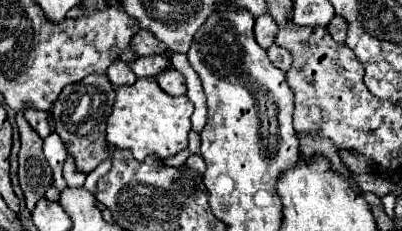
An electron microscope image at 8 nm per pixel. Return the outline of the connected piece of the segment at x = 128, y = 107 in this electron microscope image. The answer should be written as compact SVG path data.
M138 79L130 87L118 87L114 109L106 127L106 139L118 149L130 149L138 161L144 161L148 155L168 159L188 147L192 111L194 105L188 101L188 97L166 95L158 87L156 79Z

